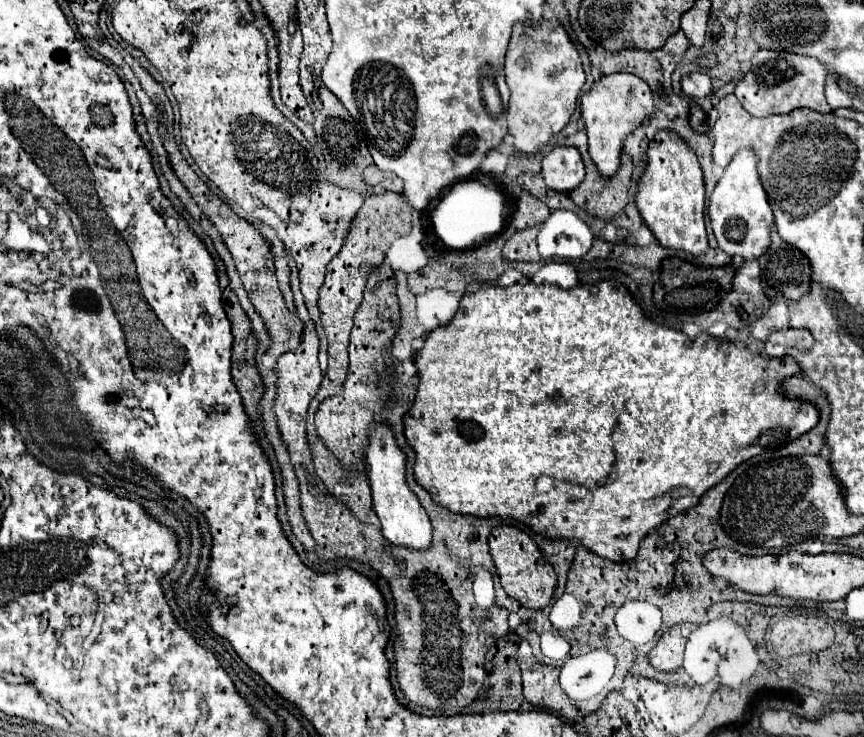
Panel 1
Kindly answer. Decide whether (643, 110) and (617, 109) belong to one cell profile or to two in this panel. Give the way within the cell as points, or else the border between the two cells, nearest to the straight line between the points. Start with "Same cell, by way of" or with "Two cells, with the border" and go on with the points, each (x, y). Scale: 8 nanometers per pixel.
Same cell, by way of (630, 114)

